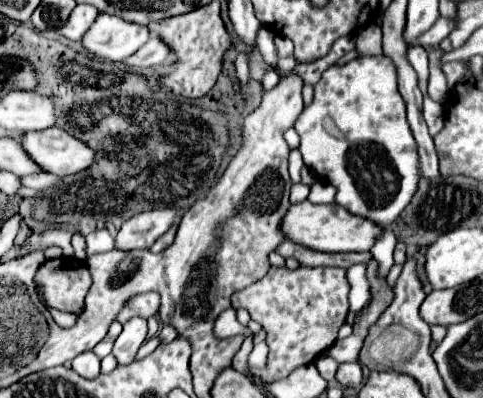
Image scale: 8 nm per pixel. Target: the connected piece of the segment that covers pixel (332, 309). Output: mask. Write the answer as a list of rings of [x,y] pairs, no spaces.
[[[271,266],[267,276],[257,284],[243,288],[231,296],[233,308],[245,308],[253,314],[253,320],[261,322],[267,332],[269,352],[263,369],[251,369],[251,375],[275,382],[289,376],[295,368],[311,364],[321,356],[337,338],[339,328],[345,324],[349,312],[349,282],[343,268],[311,268],[299,266],[289,270],[287,266]]]

